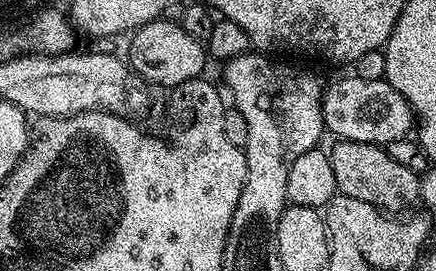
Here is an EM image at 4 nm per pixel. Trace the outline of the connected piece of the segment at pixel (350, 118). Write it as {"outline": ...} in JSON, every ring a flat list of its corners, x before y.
{"outline":[[356,75,348,76,341,77,338,81,331,82,330,85,328,82,321,94,321,110,323,111,325,128,330,134,334,133,334,138,387,147,392,141,406,140,414,132,413,108,409,106,407,99,403,99,403,95,399,95,399,91,395,91,395,87,389,85,388,81,384,79,359,79]]}

